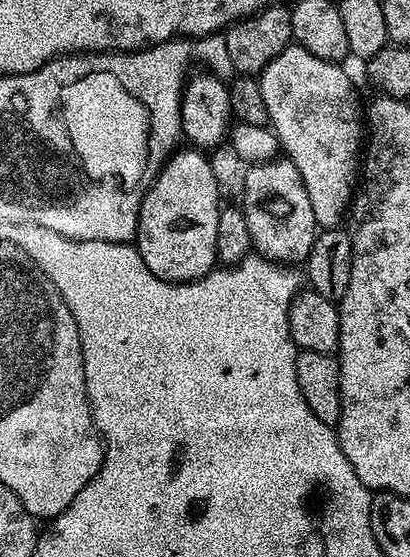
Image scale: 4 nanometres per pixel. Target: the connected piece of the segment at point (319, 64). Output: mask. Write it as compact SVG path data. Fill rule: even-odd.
M289 45L266 65L258 78L262 97L266 100L266 113L271 130L276 132L283 154L302 173L306 193L310 193L310 209L314 209L314 221L317 228L336 229L345 222L354 198L354 188L358 183L358 164L362 159L362 140L366 127L362 122L362 103L356 96L356 87L345 68L338 63L322 61L306 49Z

